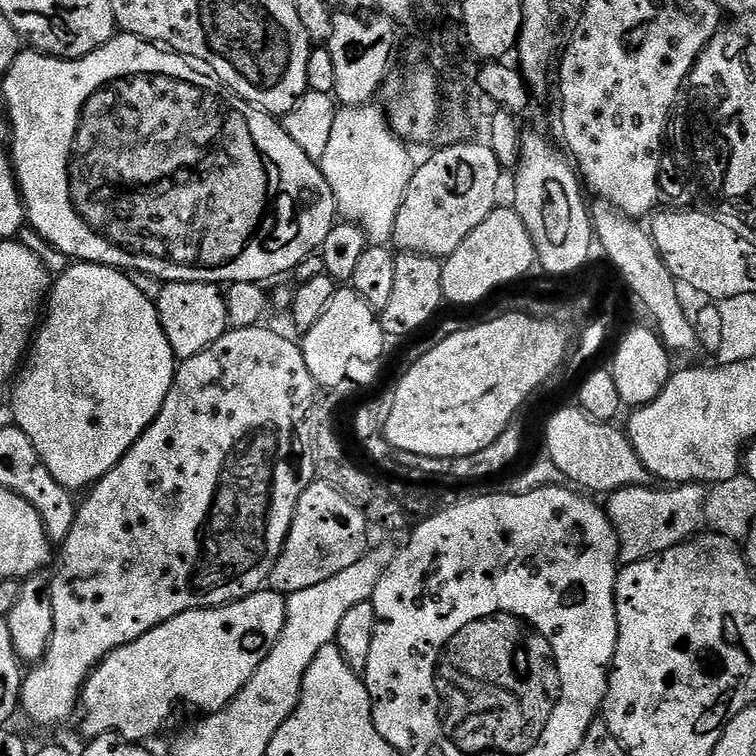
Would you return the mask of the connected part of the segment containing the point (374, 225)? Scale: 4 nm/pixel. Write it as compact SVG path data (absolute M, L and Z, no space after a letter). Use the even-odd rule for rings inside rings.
M371 104L337 111L329 143L318 163L334 194L337 215L363 228L369 245L387 247L392 241L398 210L418 167L408 151L393 134L381 107Z

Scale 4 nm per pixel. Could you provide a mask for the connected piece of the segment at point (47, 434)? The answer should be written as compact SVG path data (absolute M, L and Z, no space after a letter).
M69 263L66 271L59 273L51 285L42 323L35 333L30 351L27 353L26 359L19 369L18 379L15 381L16 389L13 390L12 398L10 398L10 405L16 419L15 427L20 428L22 434L26 434L26 438L30 438L30 442L34 442L34 450L38 450L42 462L46 462L46 470L50 470L50 474L54 474L54 478L58 478L58 482L63 488L77 490L76 488L85 487L84 489L87 489L103 478L132 449L134 442L138 442L141 434L154 422L154 418L162 410L162 402L166 402L166 394L170 394L170 386L176 377L177 367L176 355L166 338L166 330L162 330L162 322L154 301L146 298L146 294L142 294L142 290L138 290L138 286L134 286L134 282L130 282L127 271L111 268L105 264Z

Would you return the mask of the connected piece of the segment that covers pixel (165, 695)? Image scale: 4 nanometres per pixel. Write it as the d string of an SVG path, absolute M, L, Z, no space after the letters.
M271 590L255 592L246 598L235 600L233 604L223 604L220 608L191 608L188 612L183 612L174 618L170 618L166 622L162 622L154 630L142 634L142 638L138 638L134 642L130 642L126 646L122 646L118 650L111 652L111 654L88 675L88 681L84 683L84 687L80 690L79 707L82 709L82 712L84 708L84 717L80 720L81 734L84 735L84 738L91 738L94 736L101 736L107 732L115 732L121 740L127 740L129 742L148 742L151 736L158 735L159 732L167 726L168 719L175 714L176 707L178 707L179 704L189 704L192 708L201 708L201 713L204 714L221 712L250 682L254 670L258 670L258 666L262 666L266 654L270 654L270 650L274 650L274 646L282 634L282 626L286 626L286 599L281 593Z

